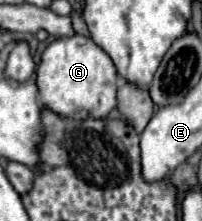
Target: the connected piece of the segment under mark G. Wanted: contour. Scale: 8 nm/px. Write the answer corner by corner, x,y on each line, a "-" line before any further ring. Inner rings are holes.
71,35
51,41
37,65
37,91
43,109
71,119
103,119
115,109
117,71
109,55
89,37

